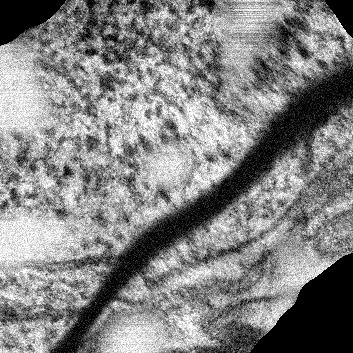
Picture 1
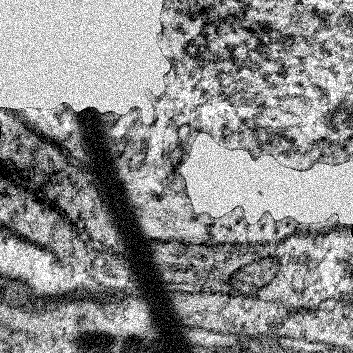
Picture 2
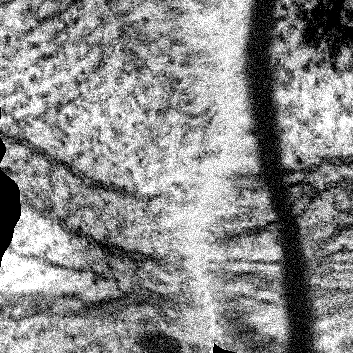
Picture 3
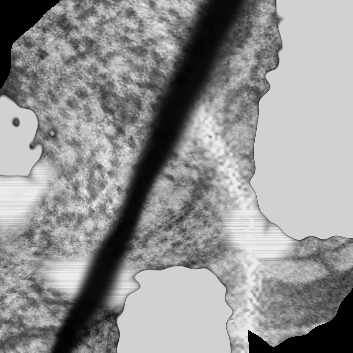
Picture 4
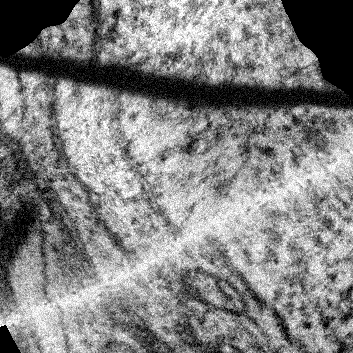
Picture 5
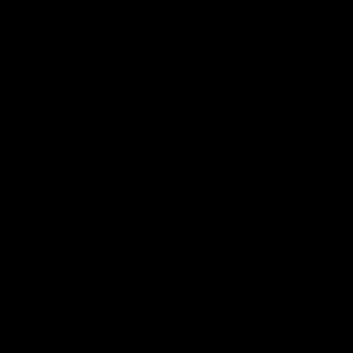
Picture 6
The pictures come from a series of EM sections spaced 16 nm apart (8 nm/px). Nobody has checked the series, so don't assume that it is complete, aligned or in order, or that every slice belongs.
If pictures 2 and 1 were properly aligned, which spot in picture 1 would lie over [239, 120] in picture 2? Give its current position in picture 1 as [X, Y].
[187, 73]

